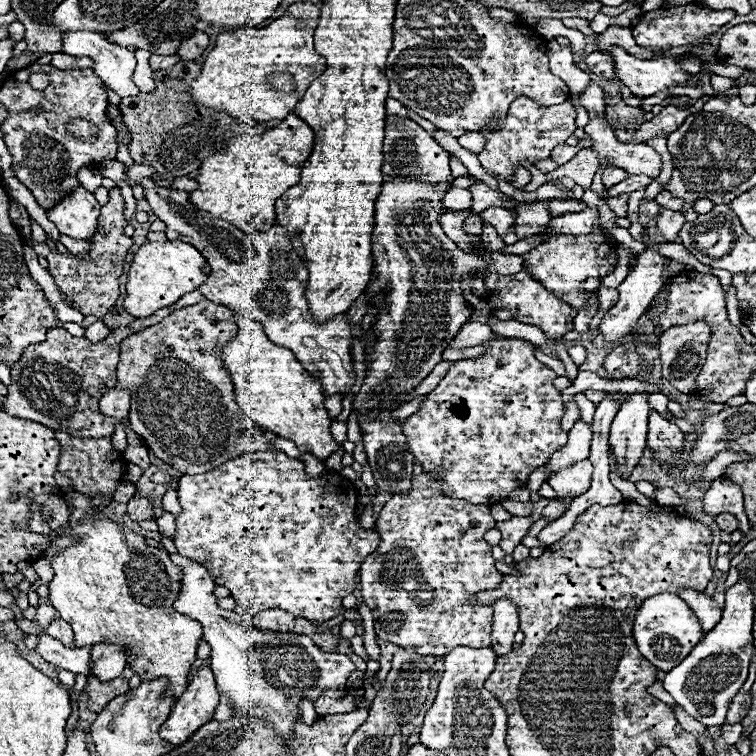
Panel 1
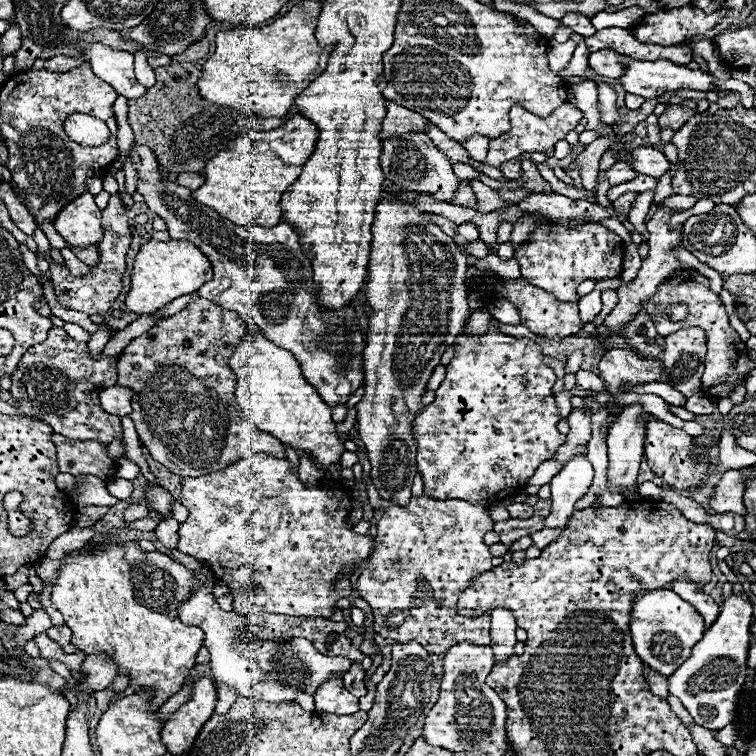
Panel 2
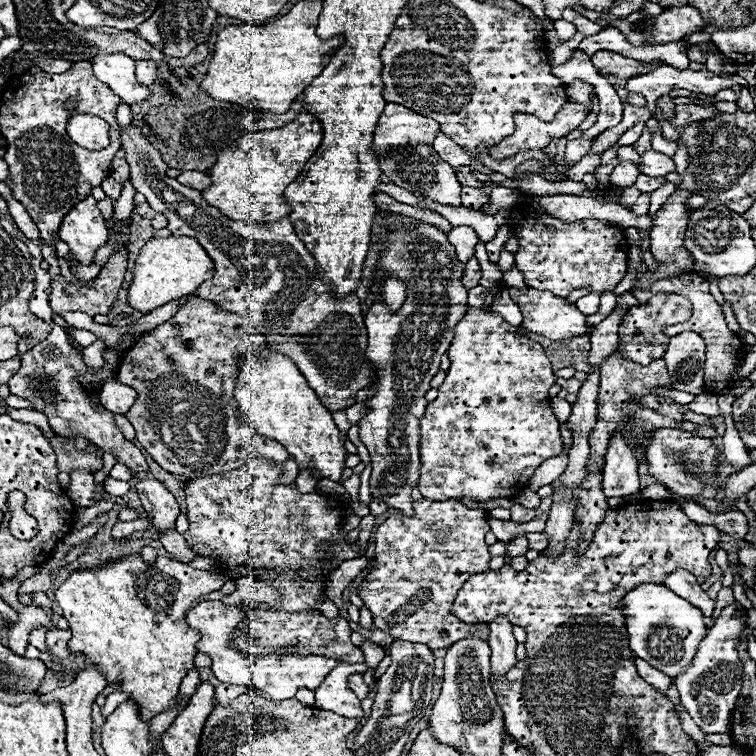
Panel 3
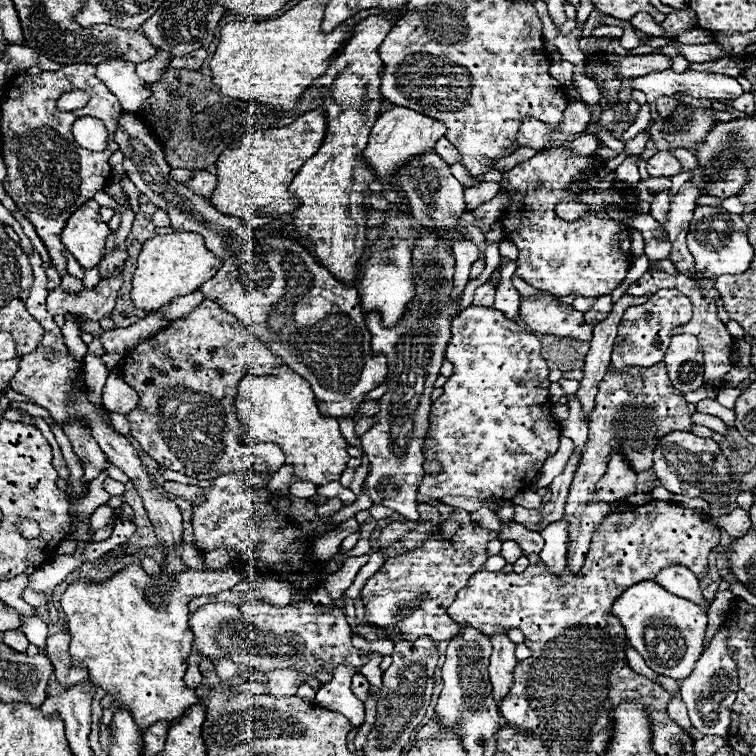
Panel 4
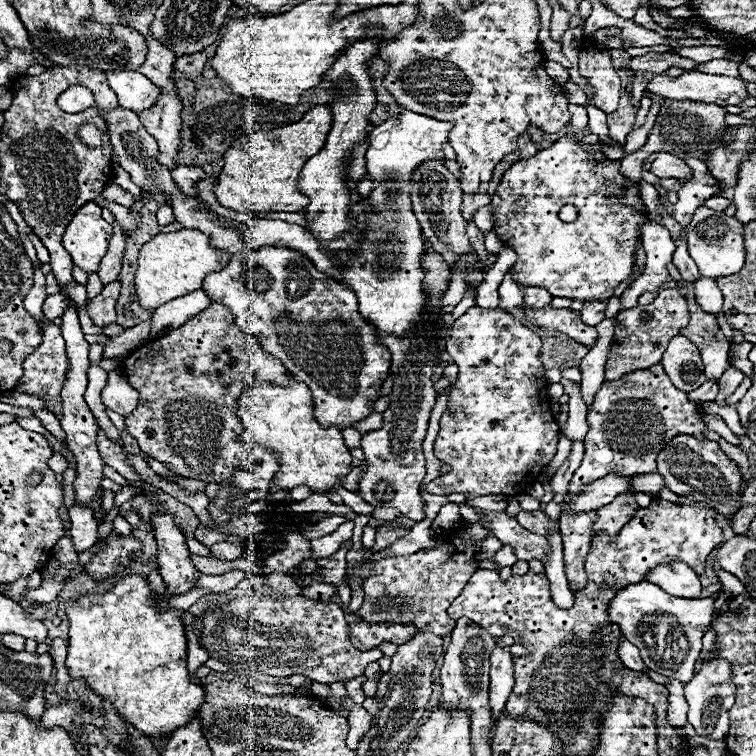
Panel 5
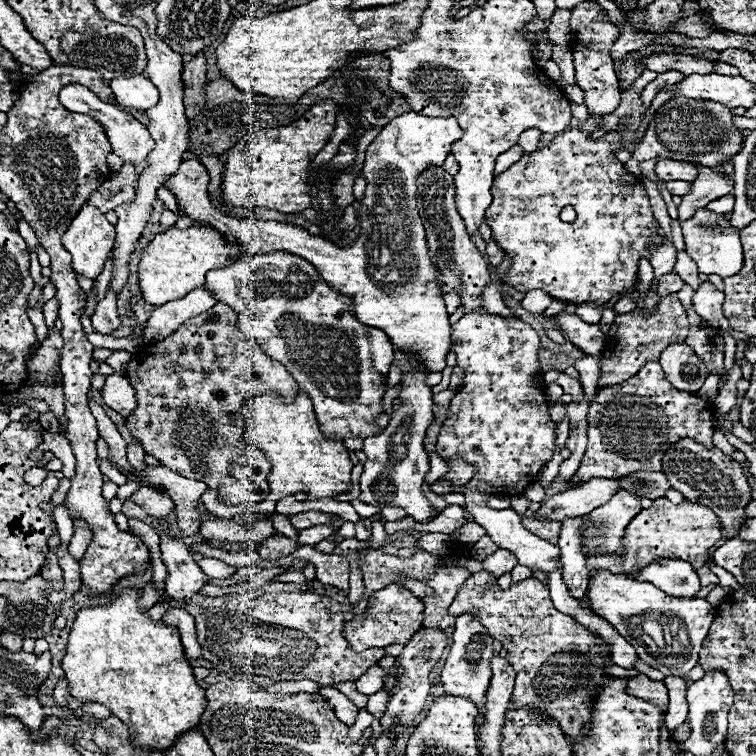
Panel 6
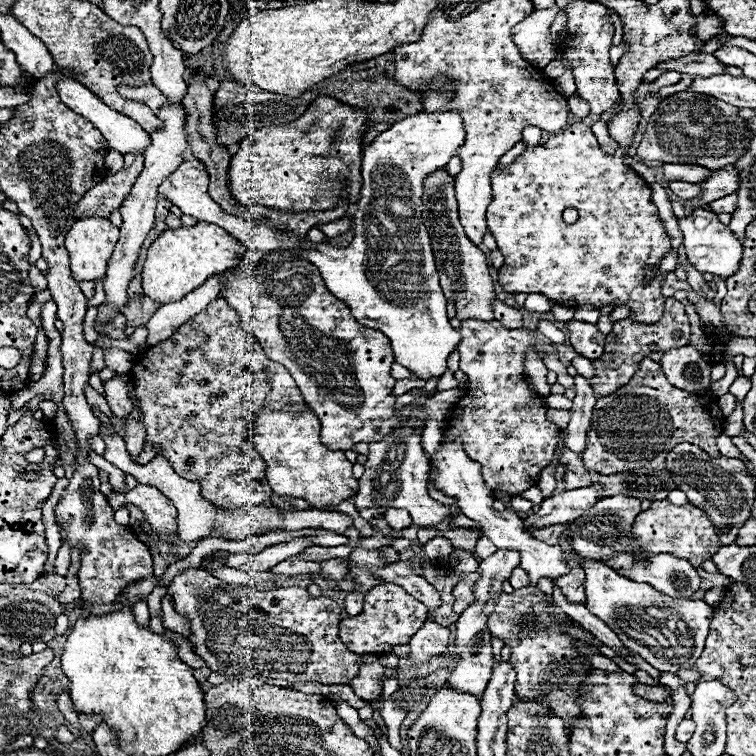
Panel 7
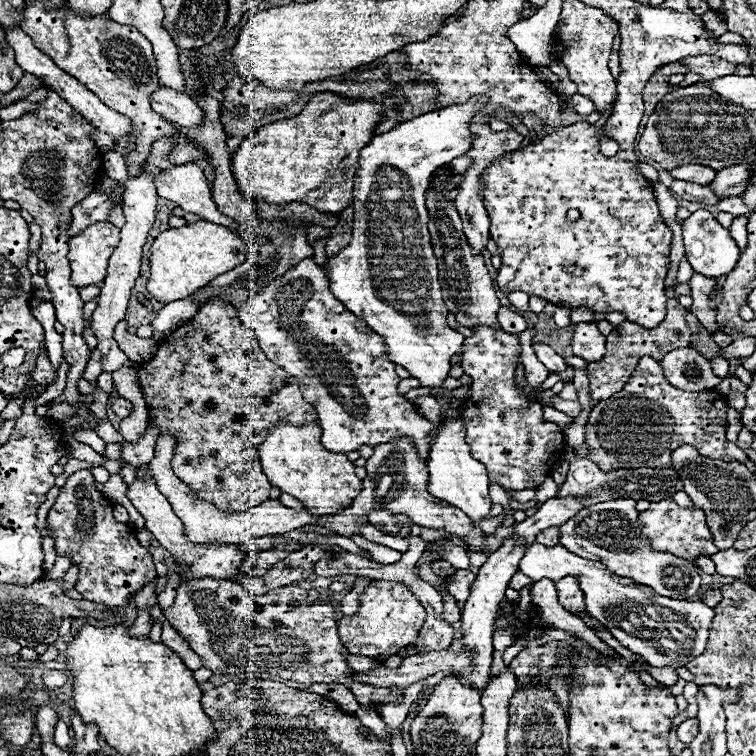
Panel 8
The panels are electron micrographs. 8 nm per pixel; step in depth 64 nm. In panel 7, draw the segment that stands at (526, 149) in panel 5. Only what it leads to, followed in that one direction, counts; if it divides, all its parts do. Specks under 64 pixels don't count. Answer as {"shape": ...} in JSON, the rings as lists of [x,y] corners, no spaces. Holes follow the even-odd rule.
{"shape":[[[526,126],[526,128],[522,130],[522,140],[524,140],[528,146],[540,144],[540,128],[536,128],[536,126]]]}

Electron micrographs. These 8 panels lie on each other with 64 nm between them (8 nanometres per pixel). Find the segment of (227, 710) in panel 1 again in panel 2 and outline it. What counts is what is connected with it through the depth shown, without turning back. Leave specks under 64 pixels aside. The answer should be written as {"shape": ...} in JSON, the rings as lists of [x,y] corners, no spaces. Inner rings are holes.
{"shape":[[[215,683],[215,688],[218,694],[218,703],[215,708],[217,714],[226,714],[237,700],[235,689],[226,685]]]}

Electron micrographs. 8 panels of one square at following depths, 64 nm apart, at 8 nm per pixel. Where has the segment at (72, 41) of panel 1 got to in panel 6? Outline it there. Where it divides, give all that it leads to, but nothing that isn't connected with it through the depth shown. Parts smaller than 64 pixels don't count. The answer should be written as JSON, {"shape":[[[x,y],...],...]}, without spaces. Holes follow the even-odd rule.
{"shape":[[[146,76],[116,78],[110,82],[110,88],[120,104],[140,108],[140,110],[154,108],[160,100],[156,86],[152,86],[152,82]]]}

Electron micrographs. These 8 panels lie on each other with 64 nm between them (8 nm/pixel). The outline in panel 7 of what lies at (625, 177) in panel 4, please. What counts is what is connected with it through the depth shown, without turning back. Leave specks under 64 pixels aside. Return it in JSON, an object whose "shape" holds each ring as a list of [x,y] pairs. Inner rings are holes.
{"shape":[[[692,90],[676,92],[664,98],[658,110],[650,116],[636,154],[642,160],[658,160],[662,164],[698,164],[710,170],[736,164],[736,158],[746,154],[750,140],[754,138],[754,130],[742,116],[738,116],[738,110],[740,108],[728,106],[726,102],[706,94]]]}

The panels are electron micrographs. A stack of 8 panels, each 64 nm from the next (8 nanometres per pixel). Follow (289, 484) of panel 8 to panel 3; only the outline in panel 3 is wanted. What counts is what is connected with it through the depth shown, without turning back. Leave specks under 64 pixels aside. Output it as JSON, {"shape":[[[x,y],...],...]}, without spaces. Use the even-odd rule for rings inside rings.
{"shape":[[[266,350],[268,362],[260,364],[254,356],[246,356],[242,362],[242,372],[238,376],[238,386],[234,398],[240,404],[240,412],[254,432],[270,440],[278,440],[296,460],[300,470],[310,470],[316,480],[340,480],[344,470],[344,460],[348,456],[340,430],[336,428],[332,414],[320,404],[314,390],[308,386],[304,376],[296,370],[294,362],[284,354]]]}

